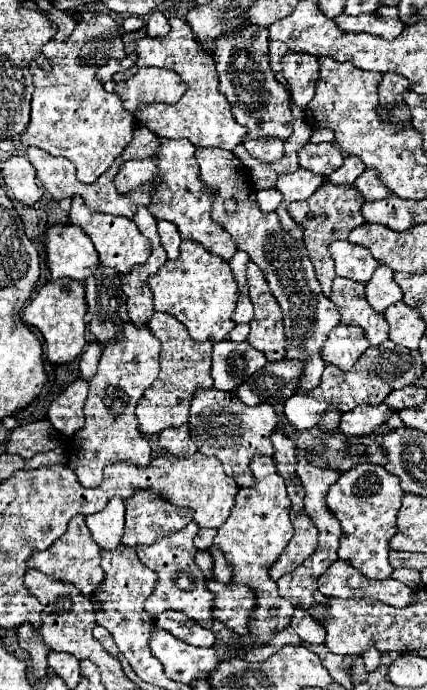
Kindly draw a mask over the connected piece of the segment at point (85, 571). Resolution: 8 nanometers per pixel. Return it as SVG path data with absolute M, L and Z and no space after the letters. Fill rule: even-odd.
M73 516L69 520L67 532L51 548L31 554L27 568L37 568L39 572L51 576L53 580L75 584L81 590L81 594L85 594L89 598L91 594L95 594L101 588L101 582L105 580L105 574L103 574L99 562L101 562L101 550L97 548L97 544L91 538L91 532L85 524L85 516Z

